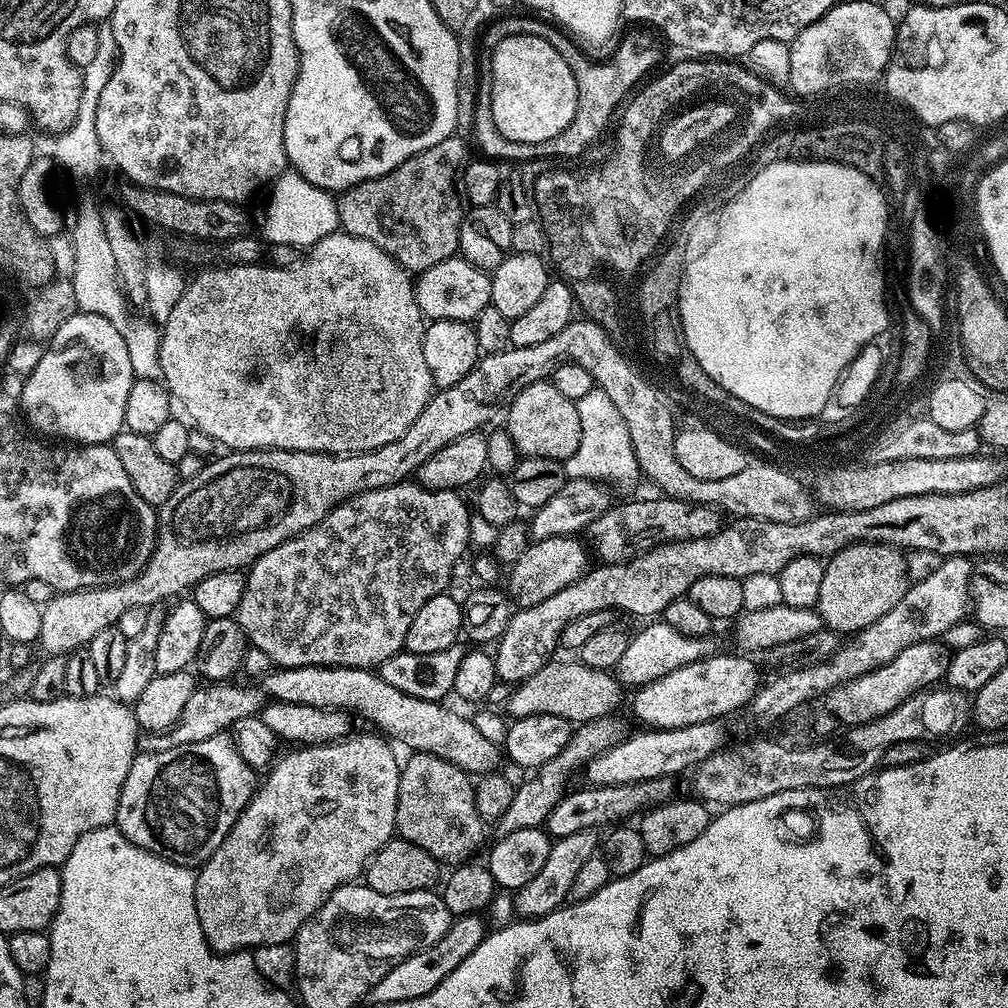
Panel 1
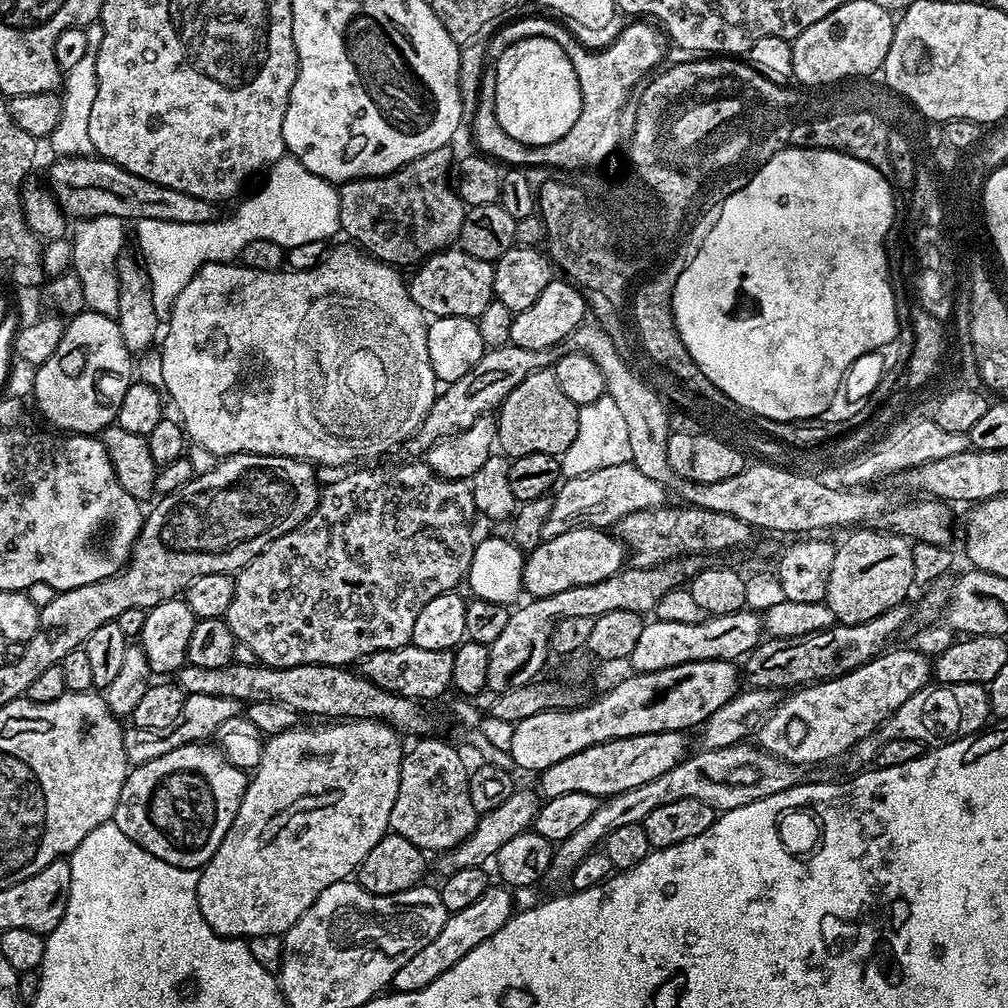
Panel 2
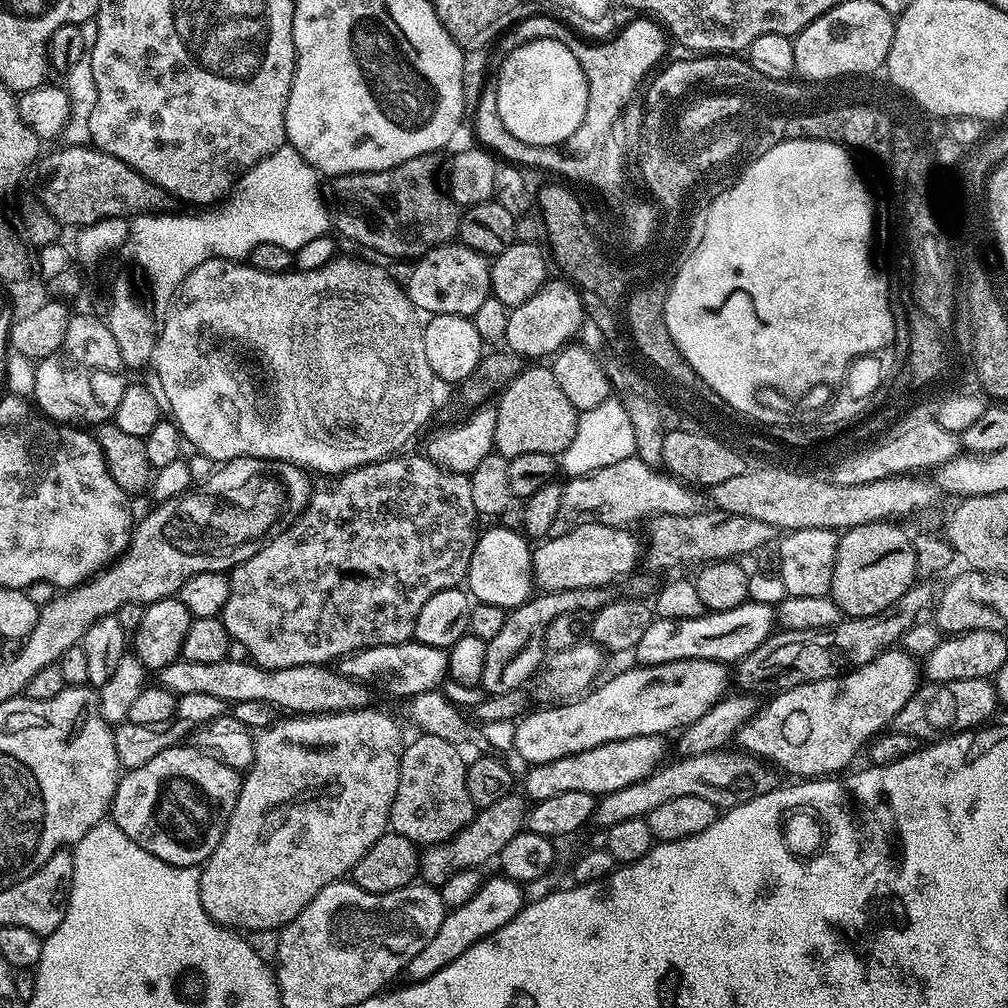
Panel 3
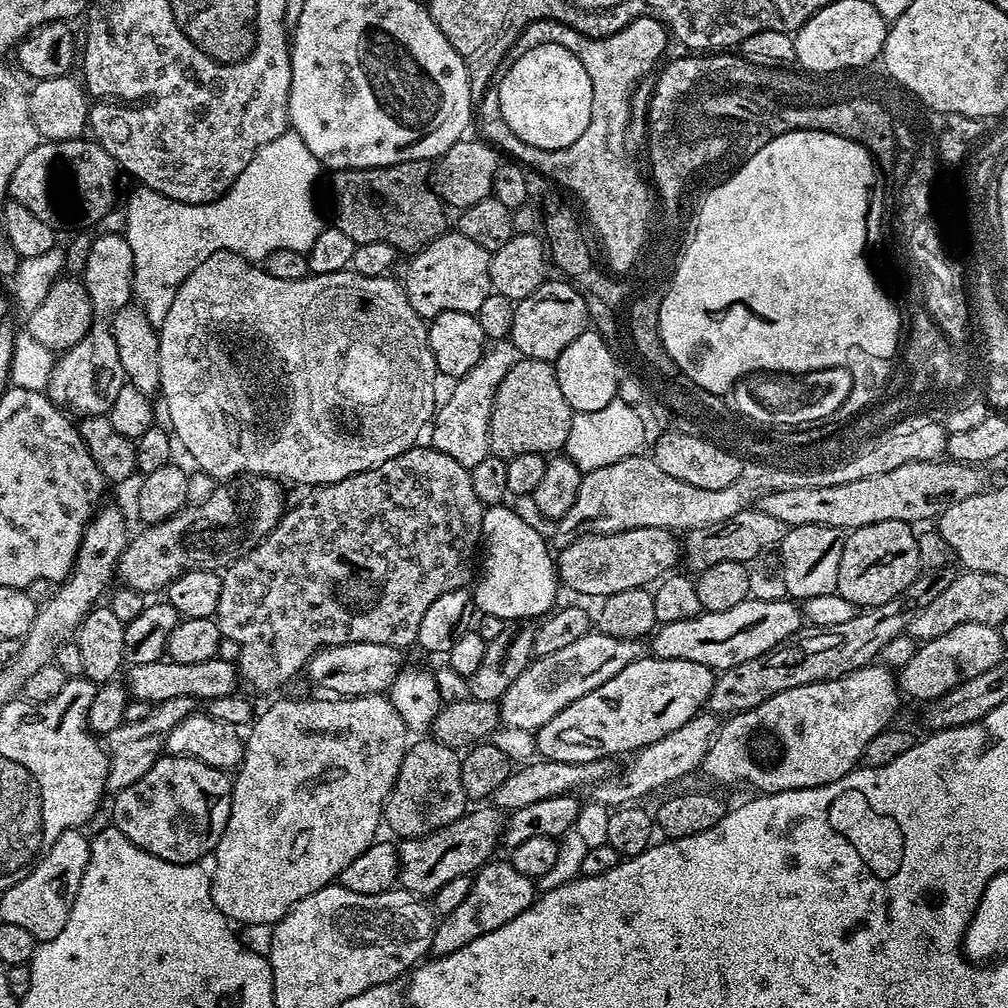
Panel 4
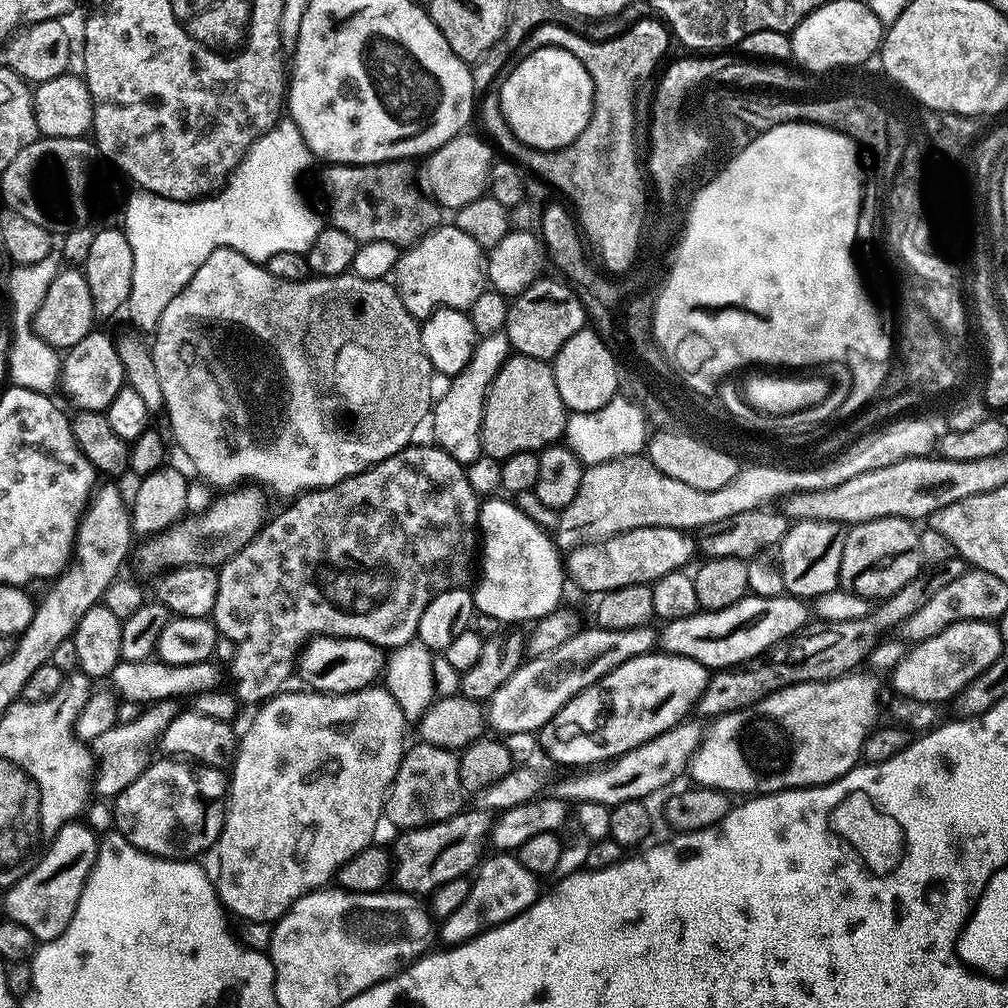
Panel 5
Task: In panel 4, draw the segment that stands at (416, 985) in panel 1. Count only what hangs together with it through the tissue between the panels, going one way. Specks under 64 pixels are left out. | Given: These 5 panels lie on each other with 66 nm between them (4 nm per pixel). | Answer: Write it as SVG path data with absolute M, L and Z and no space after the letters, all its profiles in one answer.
M493 859L475 873L470 894L450 914L446 914L436 925L436 933L432 939L431 955L433 957L454 954L454 950L462 950L474 938L482 938L482 934L490 934L490 930L498 930L498 926L506 926L518 914L522 914L537 899L537 885L526 874L522 874L507 859Z

